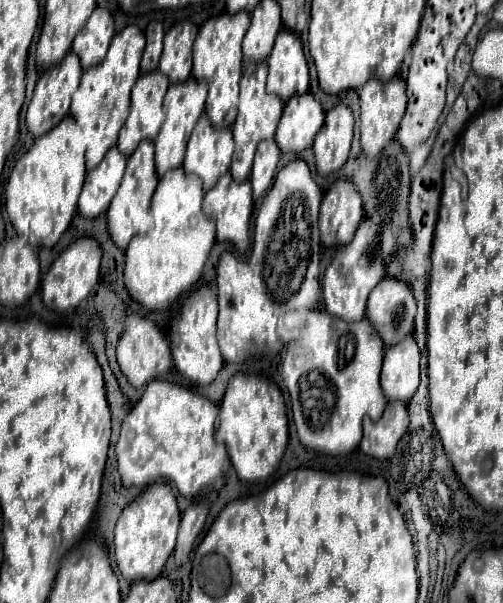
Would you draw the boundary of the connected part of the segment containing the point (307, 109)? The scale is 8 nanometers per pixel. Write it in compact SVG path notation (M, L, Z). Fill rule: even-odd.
M311 93L293 95L283 109L275 141L283 153L299 153L313 145L313 137L323 127L325 113Z

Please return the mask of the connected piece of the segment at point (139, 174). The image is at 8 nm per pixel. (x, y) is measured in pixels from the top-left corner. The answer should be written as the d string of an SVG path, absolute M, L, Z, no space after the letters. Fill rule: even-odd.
M141 141L139 147L133 151L133 155L127 159L127 169L123 175L123 181L107 209L107 225L109 225L109 233L113 237L113 241L125 249L127 243L131 241L133 235L137 233L145 233L145 229L149 229L151 225L151 197L155 193L155 187L159 183L159 175L155 169L155 155L153 155L155 147L153 141Z

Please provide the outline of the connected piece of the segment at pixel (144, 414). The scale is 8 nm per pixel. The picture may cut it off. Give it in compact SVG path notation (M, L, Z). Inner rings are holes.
M155 379L121 425L117 463L125 487L147 487L153 481L175 481L183 497L209 491L227 461L225 445L215 441L217 405L177 383Z

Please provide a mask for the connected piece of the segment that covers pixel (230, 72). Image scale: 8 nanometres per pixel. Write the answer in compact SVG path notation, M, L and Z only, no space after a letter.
M221 13L217 17L209 17L195 39L195 53L193 53L193 77L207 79L209 95L205 111L209 119L219 127L231 127L237 115L237 95L239 95L239 79L243 71L243 53L241 41L249 29L249 13Z

